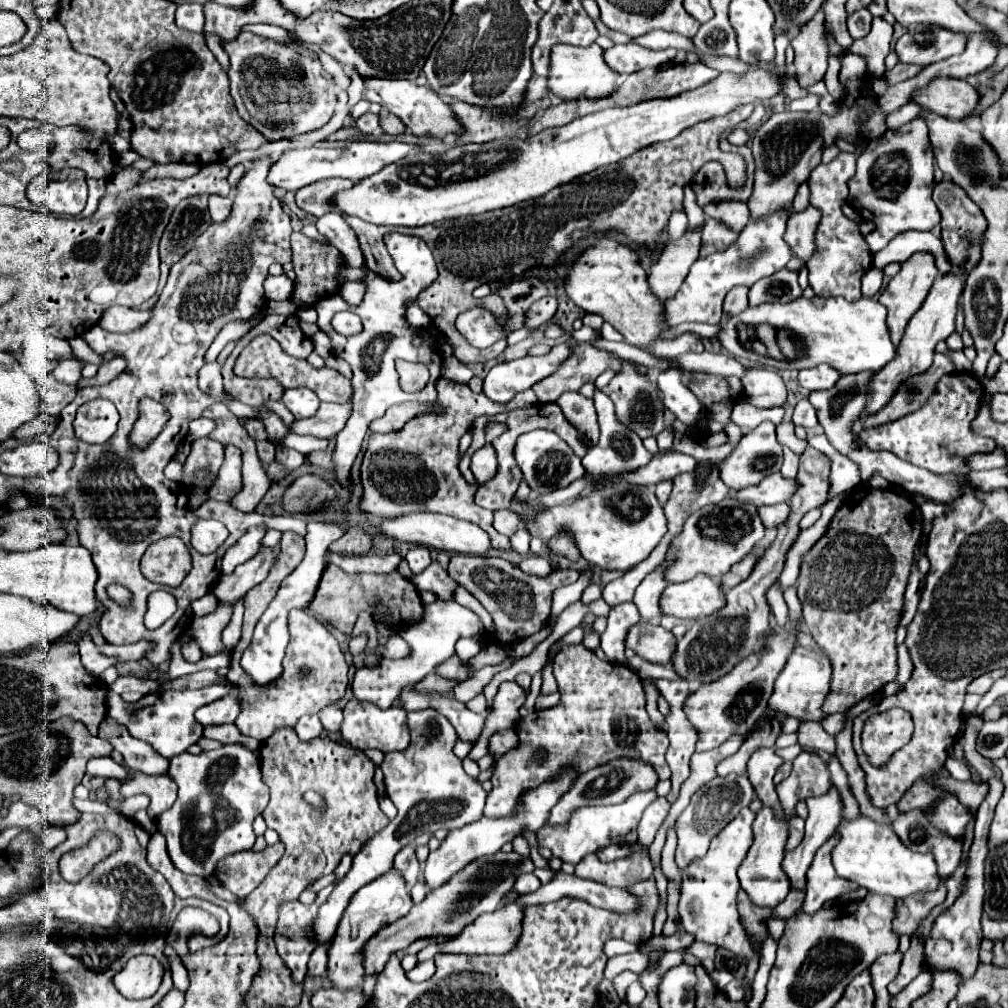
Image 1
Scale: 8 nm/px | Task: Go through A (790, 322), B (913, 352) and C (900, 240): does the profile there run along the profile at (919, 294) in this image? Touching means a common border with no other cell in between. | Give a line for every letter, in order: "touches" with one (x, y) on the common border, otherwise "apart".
A: touches (885, 321)
B: touches (917, 309)
C: touches (929, 254)

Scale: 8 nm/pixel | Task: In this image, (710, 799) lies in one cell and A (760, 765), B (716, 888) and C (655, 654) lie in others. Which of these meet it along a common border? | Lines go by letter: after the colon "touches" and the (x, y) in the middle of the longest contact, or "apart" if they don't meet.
A: touches (751, 785)
B: touches (714, 836)
C: apart

